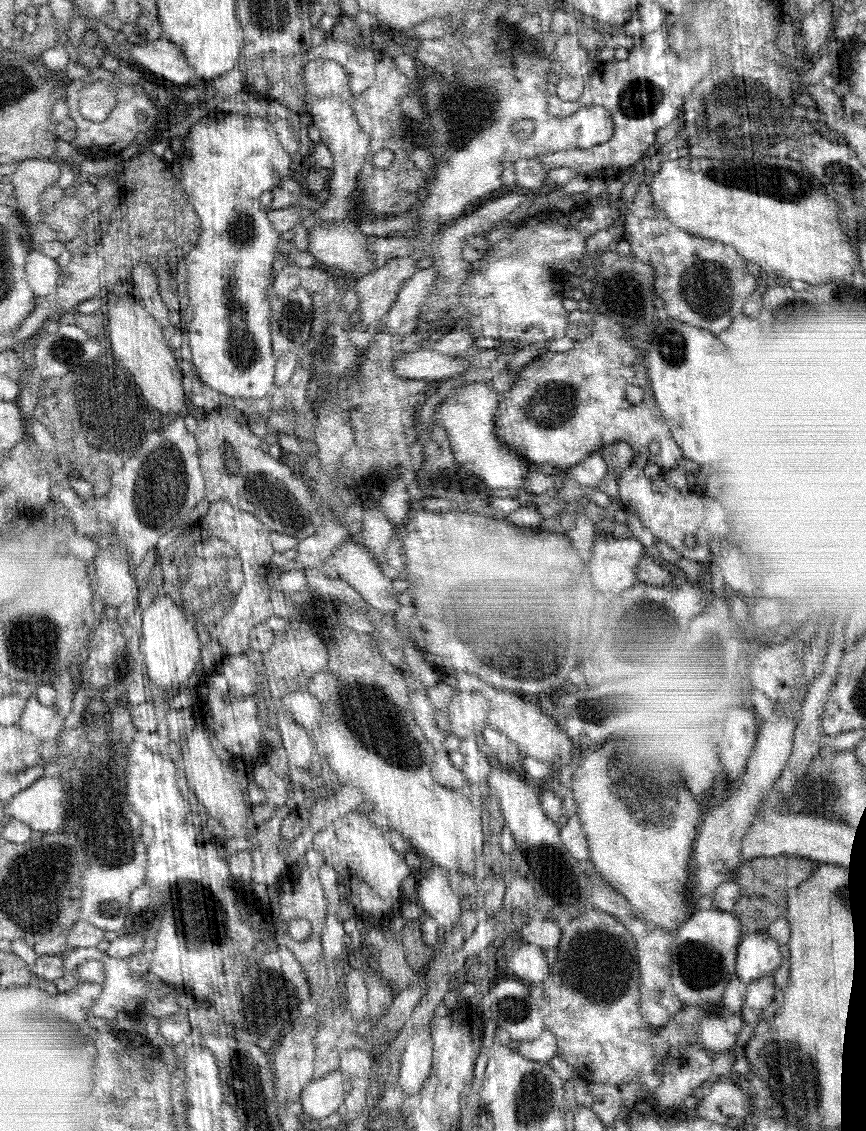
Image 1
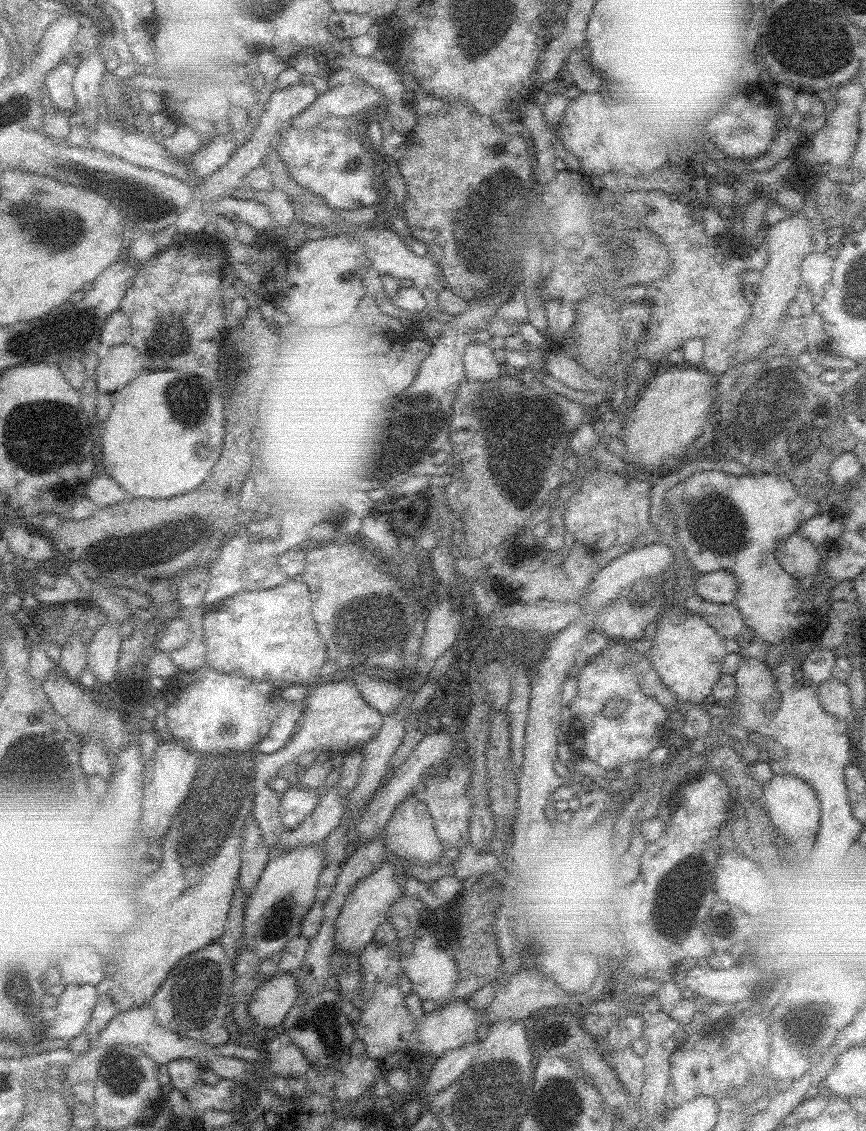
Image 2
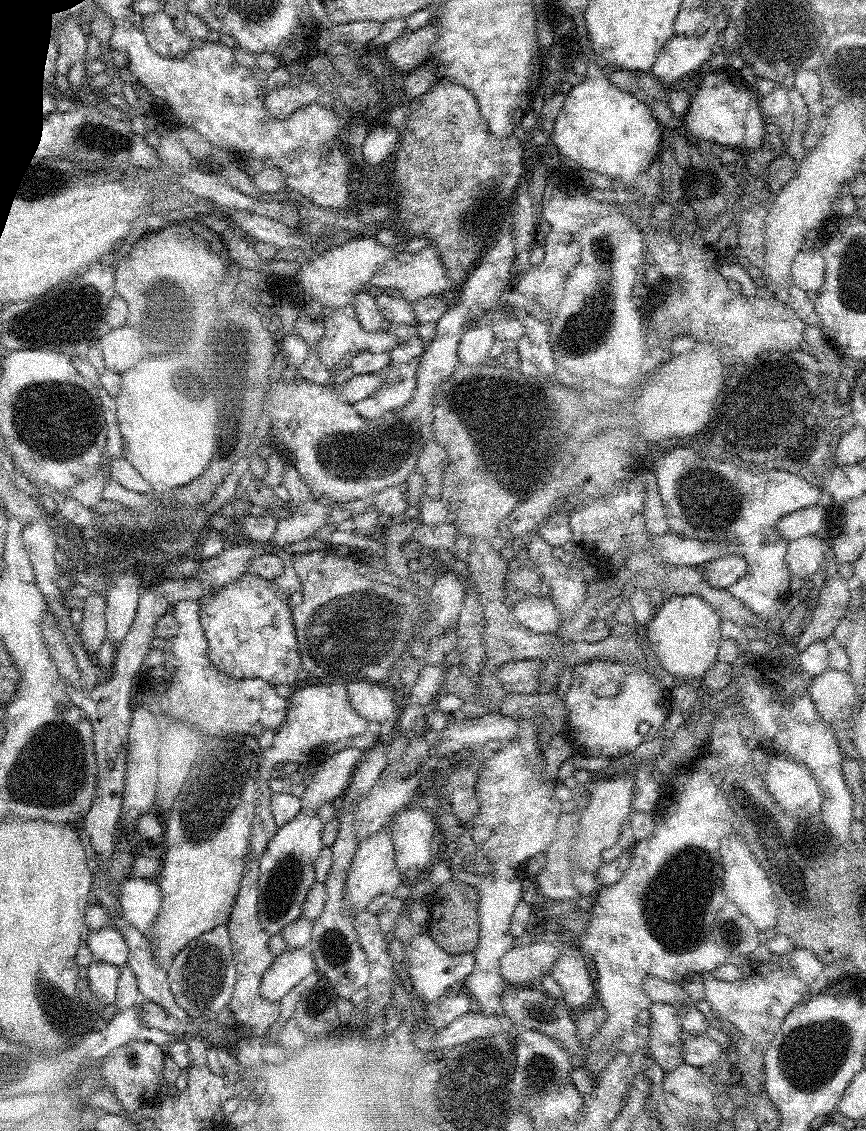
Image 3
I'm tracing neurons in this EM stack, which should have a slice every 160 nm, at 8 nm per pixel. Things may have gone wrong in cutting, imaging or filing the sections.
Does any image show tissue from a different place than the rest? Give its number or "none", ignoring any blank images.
none

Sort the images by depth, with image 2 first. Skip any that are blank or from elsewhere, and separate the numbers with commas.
2, 3, 1

